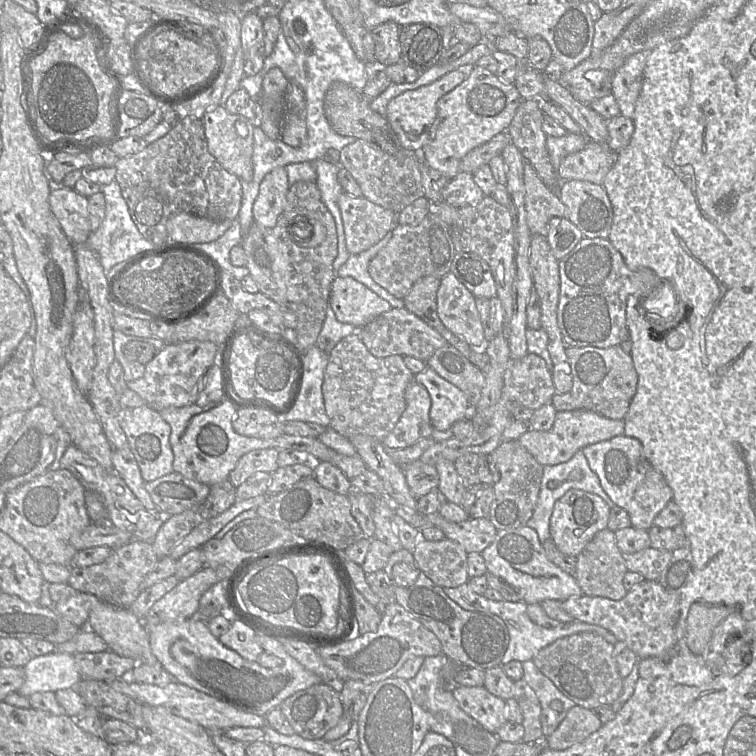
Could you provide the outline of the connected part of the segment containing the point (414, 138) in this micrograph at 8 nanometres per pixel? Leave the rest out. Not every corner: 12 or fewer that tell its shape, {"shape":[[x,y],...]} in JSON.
{"shape":[[464,65],[387,105],[386,119],[403,148],[429,141],[438,100],[466,80]]}

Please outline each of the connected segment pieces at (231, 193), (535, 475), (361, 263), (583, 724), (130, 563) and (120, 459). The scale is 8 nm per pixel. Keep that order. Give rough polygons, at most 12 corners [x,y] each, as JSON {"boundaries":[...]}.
{"boundaries":[[[180,119],[115,180],[137,229],[171,242],[177,213],[238,217],[241,182]],[[518,440],[492,453],[500,473],[489,521],[526,526],[543,466]],[[392,232],[369,249],[350,255],[339,277],[354,278],[385,299],[393,308],[405,308],[379,286],[368,272],[369,262],[388,244]],[[572,707],[556,728],[541,715],[545,748],[564,750],[597,731],[593,710]],[[132,539],[99,564],[70,567],[67,584],[129,608],[159,558]],[[130,447],[113,449],[112,462],[147,510],[157,508]]]}

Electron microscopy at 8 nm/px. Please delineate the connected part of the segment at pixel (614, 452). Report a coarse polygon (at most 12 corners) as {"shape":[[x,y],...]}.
{"shape":[[625,435],[582,449],[631,526],[648,531],[672,500]]}

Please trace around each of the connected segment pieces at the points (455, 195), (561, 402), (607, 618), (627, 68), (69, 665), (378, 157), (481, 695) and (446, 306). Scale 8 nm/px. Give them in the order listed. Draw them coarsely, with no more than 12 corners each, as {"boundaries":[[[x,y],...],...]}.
{"boundaries":[[[459,172],[443,190],[455,208],[476,206],[484,196],[473,175]],[[619,345],[566,346],[556,411],[625,418],[638,381]],[[645,579],[620,600],[562,601],[638,659],[670,658],[679,596]],[[649,52],[628,57],[613,77],[621,114],[632,120]],[[56,649],[33,656],[17,692],[75,688],[74,656]],[[357,139],[340,165],[363,197],[400,213],[424,197],[418,153]],[[458,685],[460,708],[496,734],[508,721],[506,700],[484,686]],[[450,271],[437,314],[474,349],[487,340],[476,297]]]}

